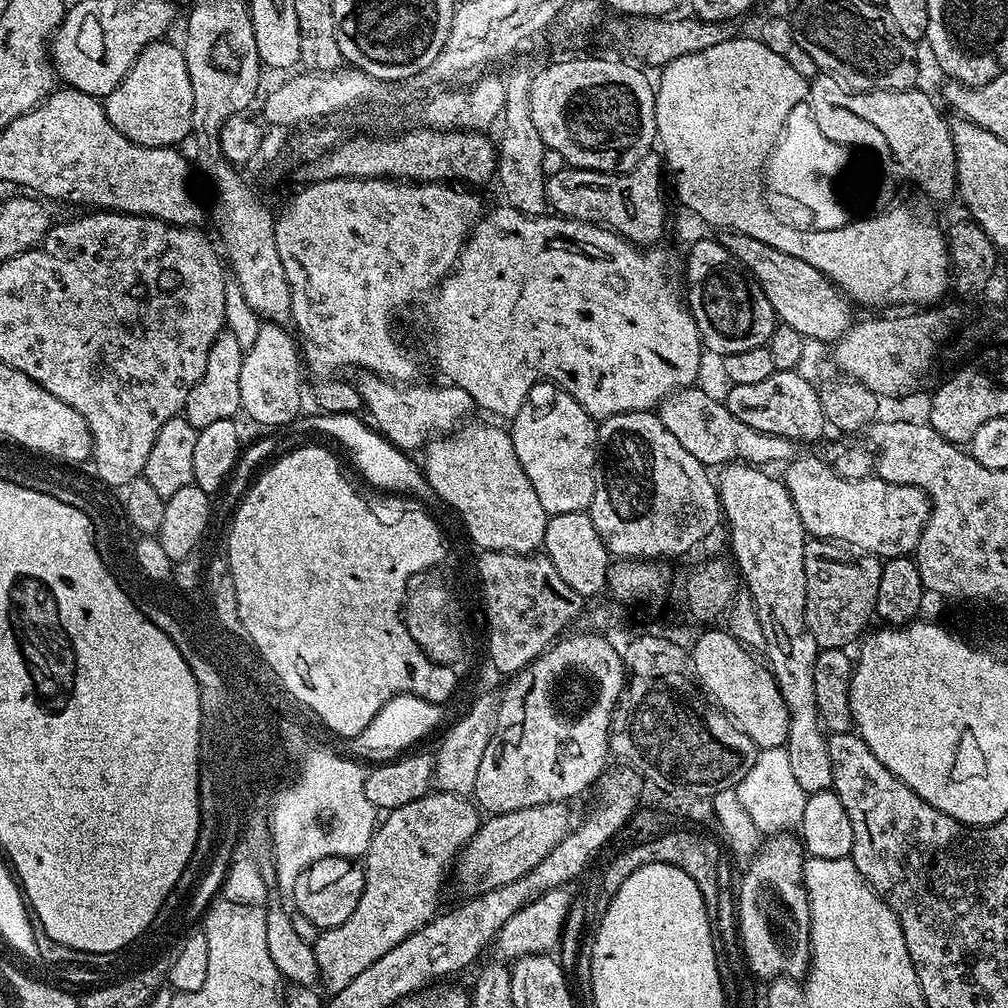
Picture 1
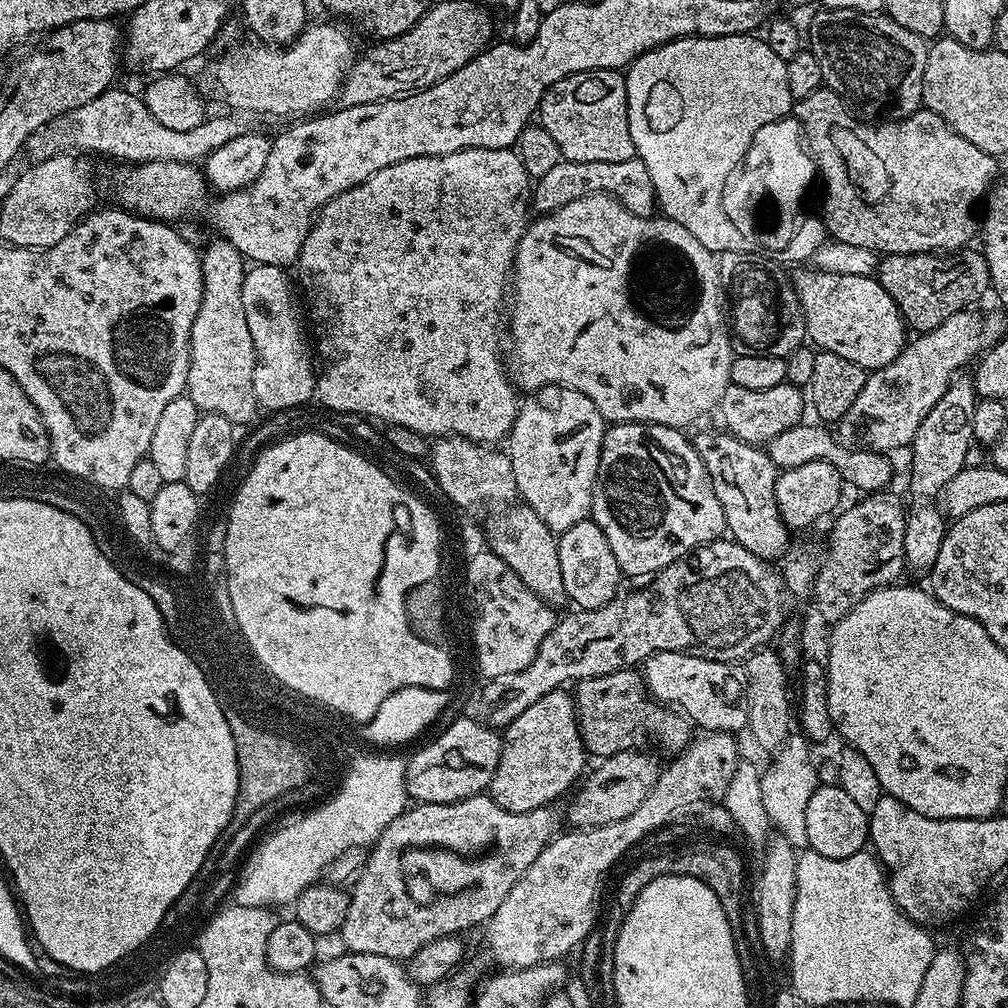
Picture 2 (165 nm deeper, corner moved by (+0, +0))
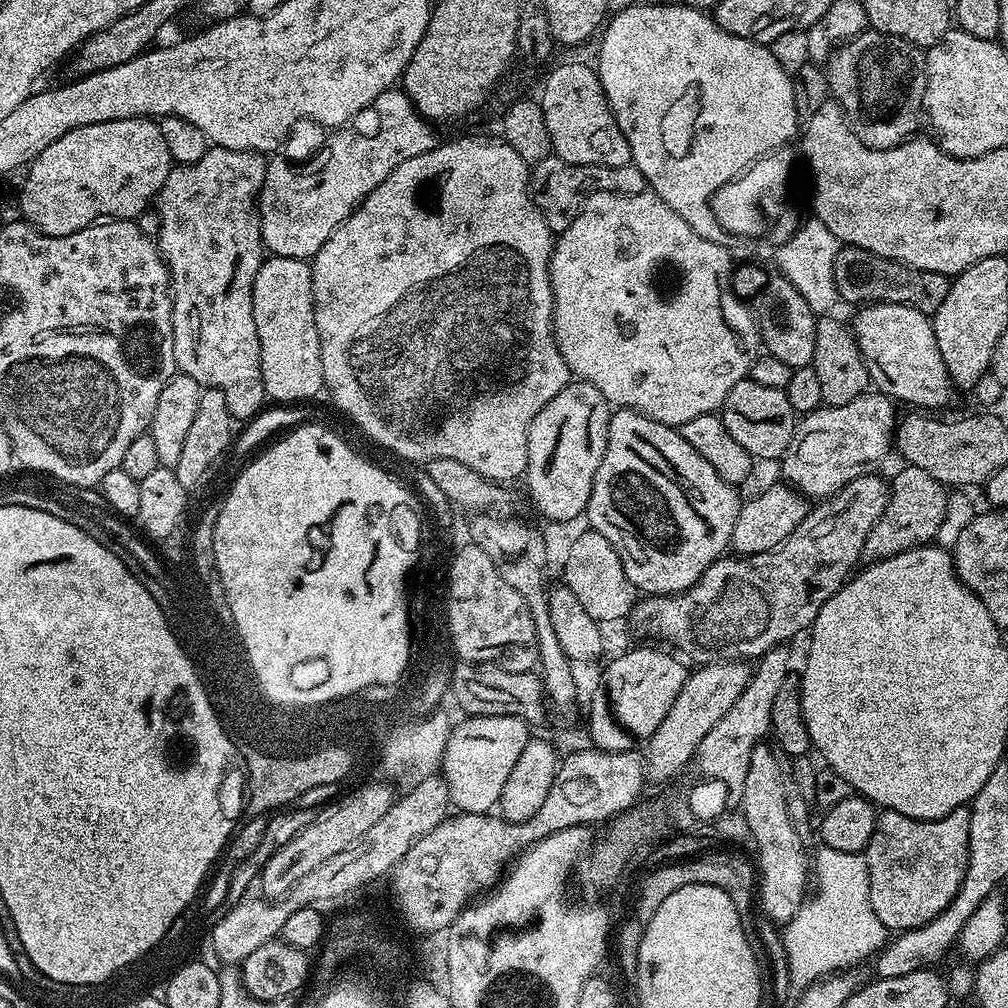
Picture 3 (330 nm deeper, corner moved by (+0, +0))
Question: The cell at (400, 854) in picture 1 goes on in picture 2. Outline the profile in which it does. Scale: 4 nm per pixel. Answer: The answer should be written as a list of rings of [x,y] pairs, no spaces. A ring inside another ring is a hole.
[[[488,794],[471,796],[458,802],[446,802],[445,804],[417,803],[415,806],[409,807],[401,816],[394,818],[394,822],[390,822],[390,826],[386,826],[386,830],[382,830],[382,834],[377,838],[375,844],[371,845],[368,852],[368,861],[364,864],[364,869],[360,871],[360,877],[355,884],[351,885],[346,922],[342,922],[338,933],[339,939],[344,939],[343,947],[349,952],[382,954],[382,958],[407,962],[412,959],[414,954],[418,954],[418,950],[422,950],[422,946],[426,946],[438,938],[464,934],[467,928],[478,927],[477,929],[479,929],[481,926],[487,925],[489,918],[494,914],[494,910],[498,910],[498,906],[502,906],[502,901],[506,899],[506,894],[510,894],[514,882],[518,882],[518,878],[522,878],[522,874],[526,874],[526,870],[530,870],[530,862],[534,862],[534,858],[538,858],[538,854],[542,854],[544,847],[556,839],[561,831],[560,818],[562,822],[562,812],[561,809],[560,812],[558,809],[559,807],[549,806],[547,808],[535,808],[529,812],[511,812],[510,810],[502,810],[502,806],[494,803],[491,795]]]

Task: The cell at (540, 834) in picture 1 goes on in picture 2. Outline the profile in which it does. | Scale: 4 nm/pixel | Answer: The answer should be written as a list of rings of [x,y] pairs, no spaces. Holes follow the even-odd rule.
[[[633,750],[630,752],[619,752],[613,756],[605,757],[601,764],[592,774],[591,772],[583,779],[582,788],[577,792],[574,800],[571,802],[568,812],[566,808],[566,818],[571,822],[571,827],[593,828],[594,826],[608,825],[610,822],[618,822],[621,818],[626,818],[629,814],[634,814],[642,802],[649,796],[654,782],[657,781],[661,765],[653,755],[644,750]]]

